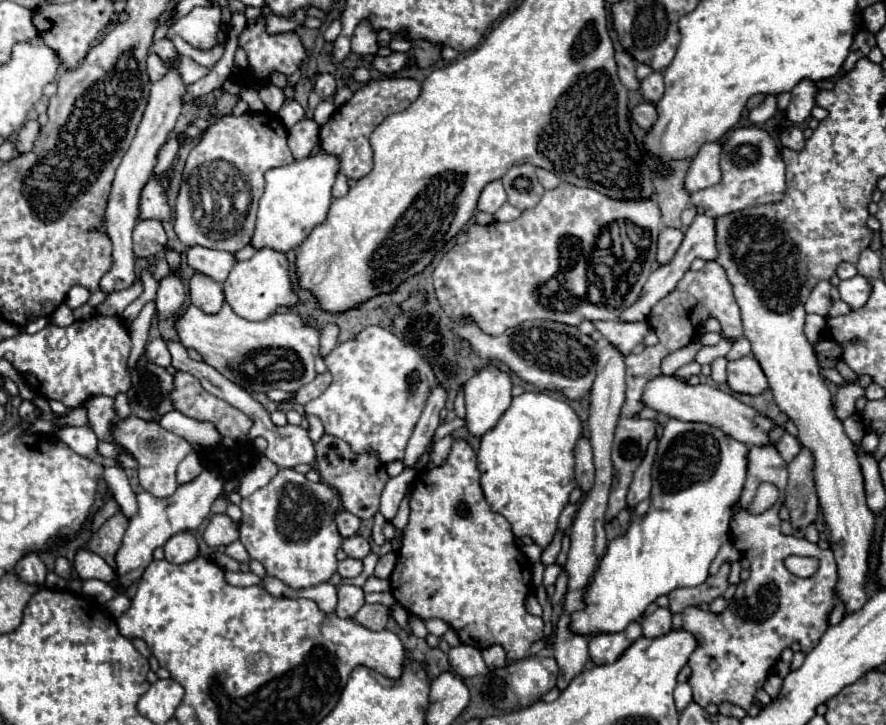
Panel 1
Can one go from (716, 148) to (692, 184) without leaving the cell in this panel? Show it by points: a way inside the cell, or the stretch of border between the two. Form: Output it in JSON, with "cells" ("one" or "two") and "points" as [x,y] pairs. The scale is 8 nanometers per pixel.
{"cells":"one","points":[[691,182]]}

